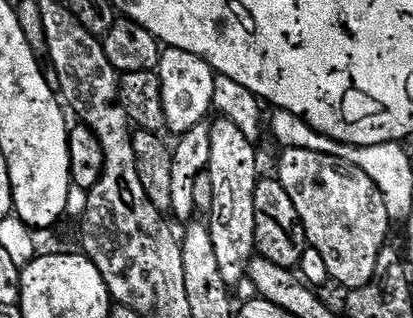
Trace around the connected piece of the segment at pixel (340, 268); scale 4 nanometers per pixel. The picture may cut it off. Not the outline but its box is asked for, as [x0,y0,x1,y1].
[275,148,391,290]

